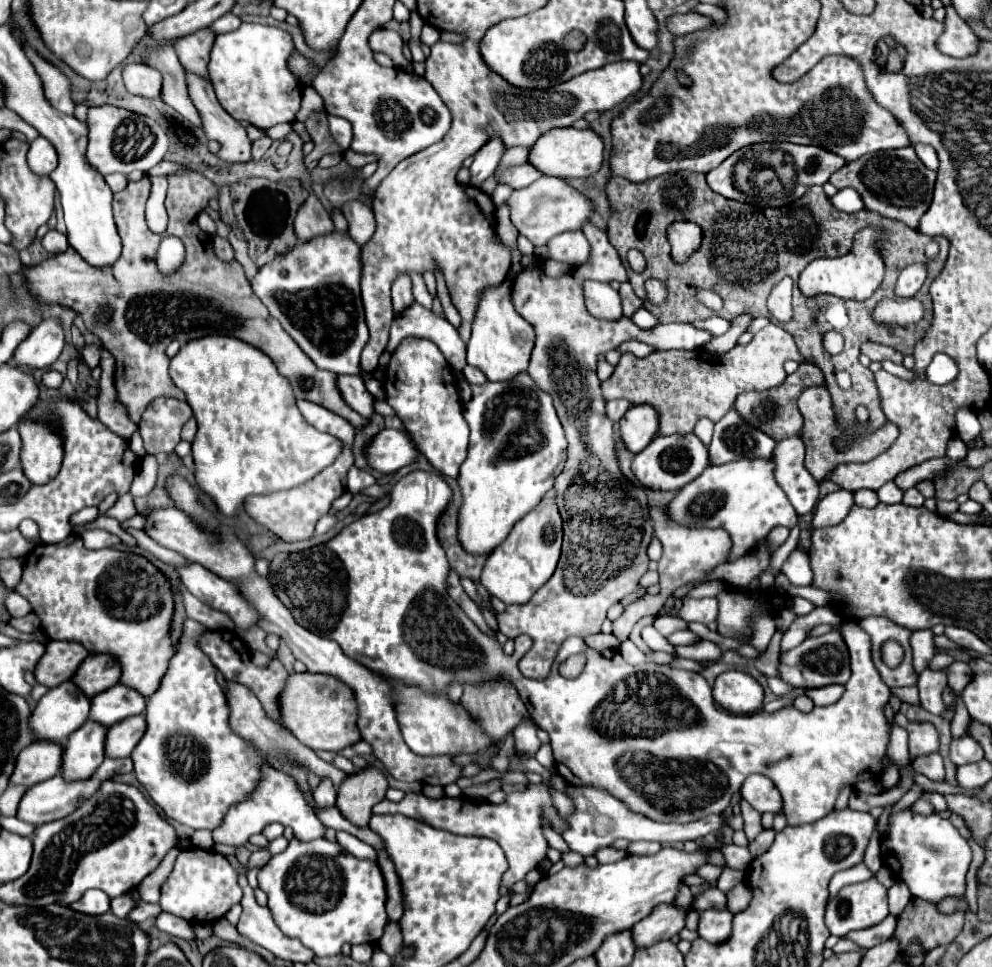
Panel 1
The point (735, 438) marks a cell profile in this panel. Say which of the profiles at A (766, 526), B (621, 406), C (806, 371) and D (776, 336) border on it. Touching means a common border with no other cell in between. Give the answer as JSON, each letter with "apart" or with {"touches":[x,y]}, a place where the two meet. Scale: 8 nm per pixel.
{"A":{"touches":[741,459]},"B":"apart","C":{"touches":[753,425]},"D":{"touches":[724,414]}}

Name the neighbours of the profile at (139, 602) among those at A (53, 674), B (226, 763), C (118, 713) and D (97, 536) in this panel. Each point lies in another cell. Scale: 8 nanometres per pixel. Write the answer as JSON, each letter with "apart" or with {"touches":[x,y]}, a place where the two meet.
{"A":{"touches":[72,641]},"B":{"touches":[166,670]},"C":{"touches":[134,688]},"D":{"touches":[98,548]}}

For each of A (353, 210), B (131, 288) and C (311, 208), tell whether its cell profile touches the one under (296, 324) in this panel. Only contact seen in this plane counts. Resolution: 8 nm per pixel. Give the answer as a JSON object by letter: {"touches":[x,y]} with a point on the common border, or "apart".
{"A":{"touches":[353,240]},"B":{"touches":[287,332]},"C":{"touches":[316,236]}}

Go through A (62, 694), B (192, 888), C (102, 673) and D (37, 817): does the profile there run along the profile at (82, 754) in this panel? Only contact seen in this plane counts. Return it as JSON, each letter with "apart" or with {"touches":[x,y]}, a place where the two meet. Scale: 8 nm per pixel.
{"A":{"touches":[75,730]},"B":"apart","C":"apart","D":{"touches":[87,777]}}

